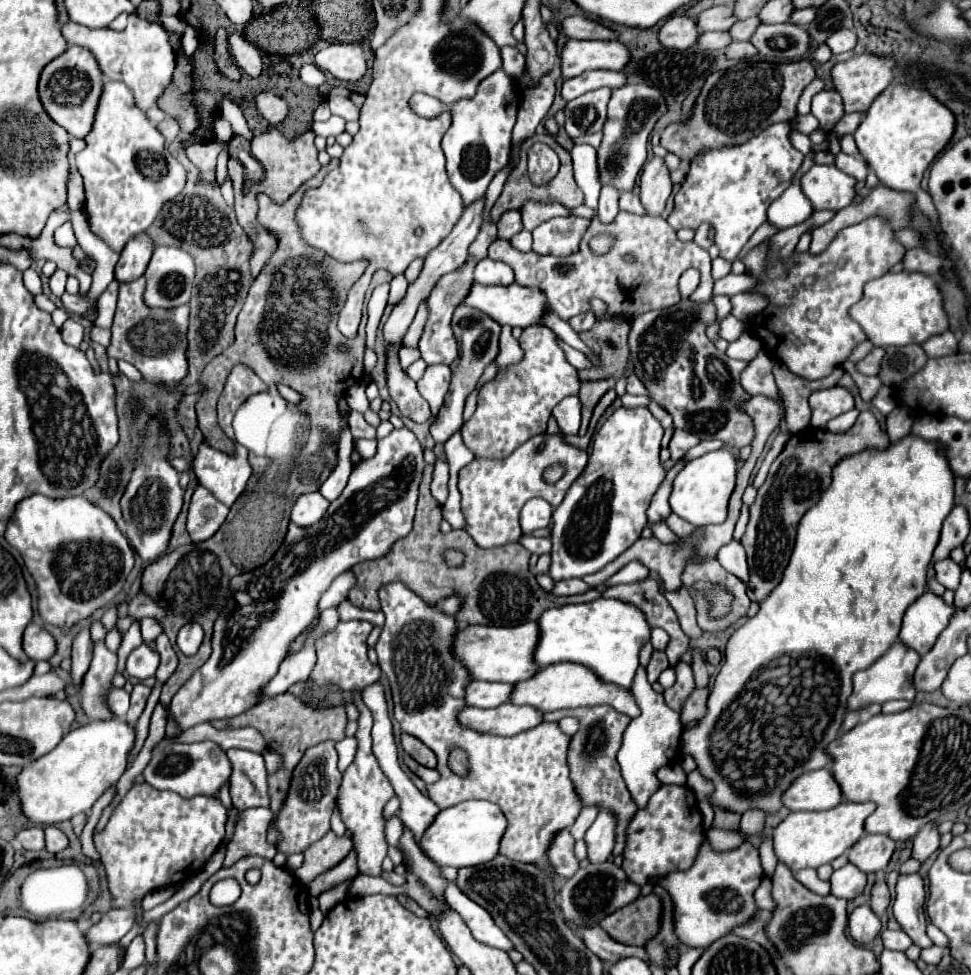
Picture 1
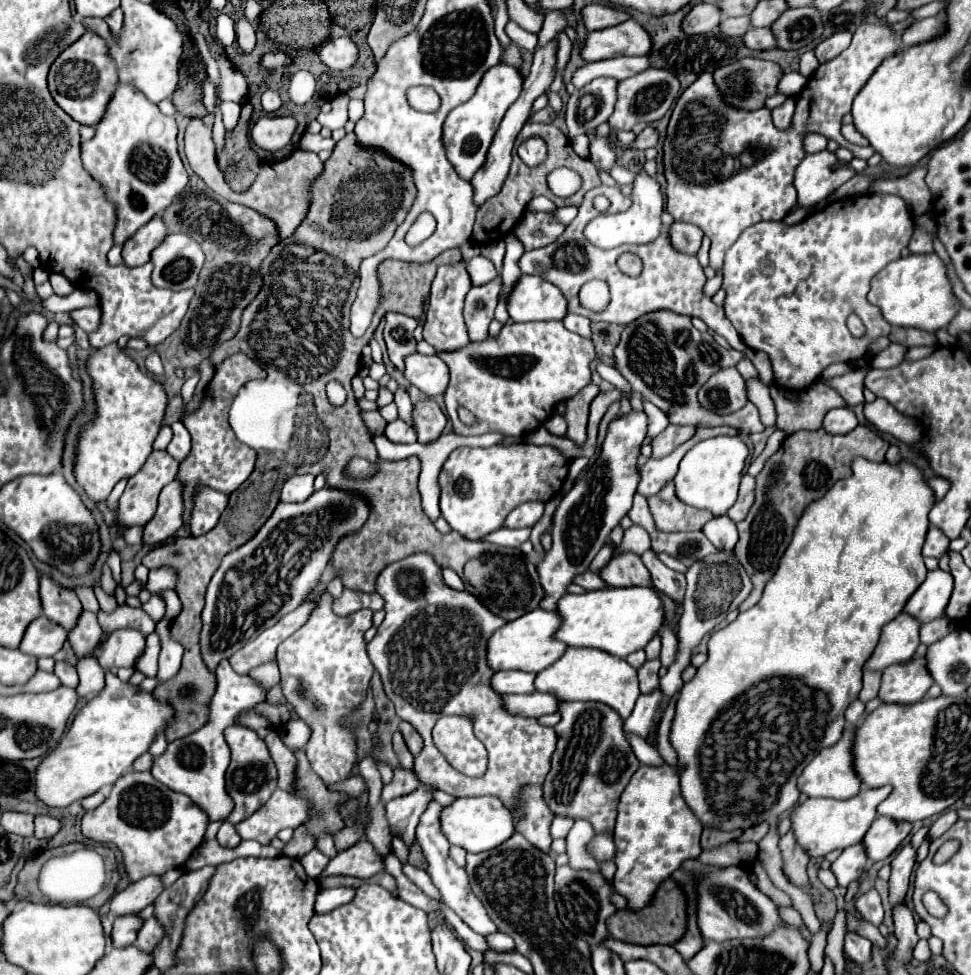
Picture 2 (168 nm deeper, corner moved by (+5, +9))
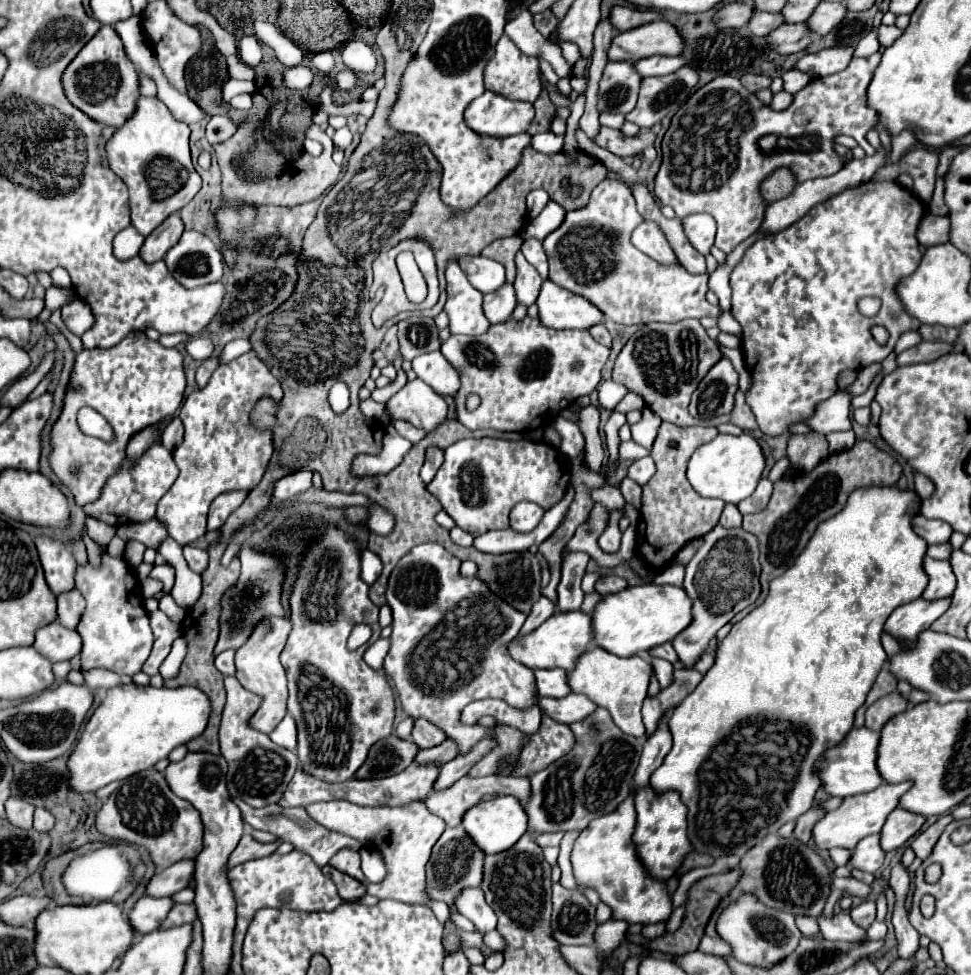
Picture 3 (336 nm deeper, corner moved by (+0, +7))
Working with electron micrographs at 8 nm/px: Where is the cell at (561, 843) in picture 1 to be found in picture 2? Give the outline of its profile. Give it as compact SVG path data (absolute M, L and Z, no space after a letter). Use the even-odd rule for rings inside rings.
M526 787L522 795L522 803L526 809L526 817L518 823L518 831L526 835L526 839L536 845L540 851L550 853L552 845L552 835L550 835L550 825L552 819L556 817L548 805L542 801L542 789L540 787Z

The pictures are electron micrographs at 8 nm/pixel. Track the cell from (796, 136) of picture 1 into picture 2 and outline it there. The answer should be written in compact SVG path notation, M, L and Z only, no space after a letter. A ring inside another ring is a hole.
M788 97L788 101L786 101L782 107L772 109L772 119L774 119L774 125L776 125L778 129L790 129L790 127L792 127L794 105L796 105L796 101L792 101L792 99Z

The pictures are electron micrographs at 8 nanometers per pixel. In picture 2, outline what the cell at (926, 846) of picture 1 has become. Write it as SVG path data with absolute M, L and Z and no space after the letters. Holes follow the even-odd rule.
M906 843L900 853L892 859L892 875L890 875L890 903L902 903L908 891L910 875L916 865L916 849L912 843Z

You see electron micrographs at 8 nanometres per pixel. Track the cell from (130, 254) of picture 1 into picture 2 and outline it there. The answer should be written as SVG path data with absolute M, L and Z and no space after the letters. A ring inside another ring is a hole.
M156 215L150 223L140 227L124 245L122 245L122 259L128 267L138 267L150 261L152 249L156 249L166 237L166 225Z

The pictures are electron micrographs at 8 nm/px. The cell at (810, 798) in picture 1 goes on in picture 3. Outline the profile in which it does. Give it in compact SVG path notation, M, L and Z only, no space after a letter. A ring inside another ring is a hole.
M867 727L861 729L853 729L847 739L829 749L823 759L817 765L819 777L825 783L825 789L829 795L837 795L837 797L849 797L849 795L859 795L859 793L867 793L873 791L879 783L883 783L883 777L877 771L877 747L879 747L879 733L873 733Z

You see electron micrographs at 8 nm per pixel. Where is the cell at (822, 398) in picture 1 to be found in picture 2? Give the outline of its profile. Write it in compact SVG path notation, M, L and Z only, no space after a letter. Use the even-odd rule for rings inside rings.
M850 371L840 377L818 379L818 383L824 383L824 385L836 389L836 393L840 393L840 397L846 401L846 405L858 405L864 401L864 395L862 395L864 377L866 377L864 371Z

